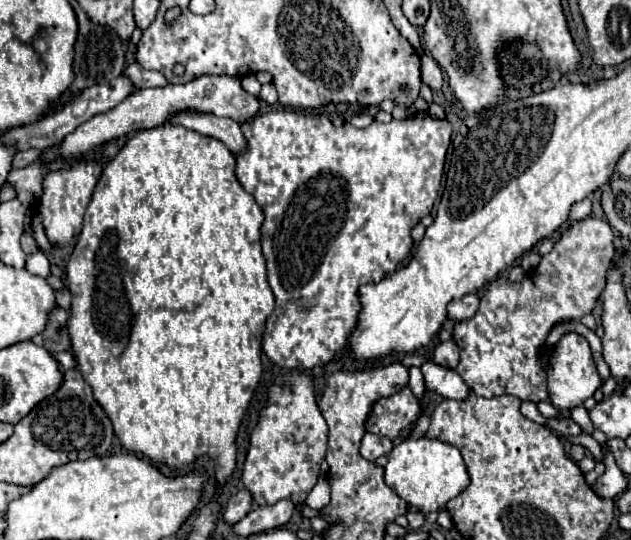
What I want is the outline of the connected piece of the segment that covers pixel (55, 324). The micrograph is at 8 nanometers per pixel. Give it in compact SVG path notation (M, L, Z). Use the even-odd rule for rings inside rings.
M57 305L49 313L47 327L39 335L35 335L31 341L39 347L45 347L47 351L67 351L69 349L69 337L65 331L67 317L69 317L69 313Z

